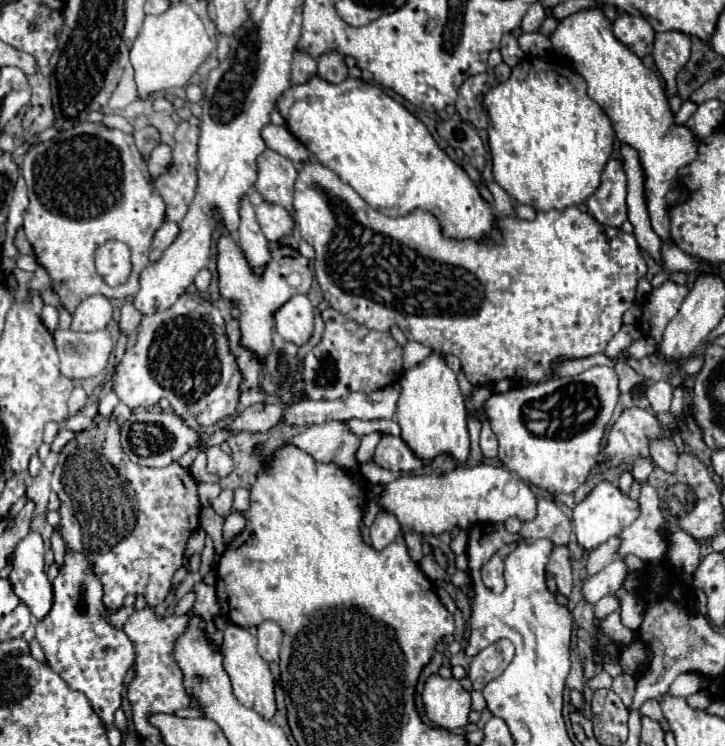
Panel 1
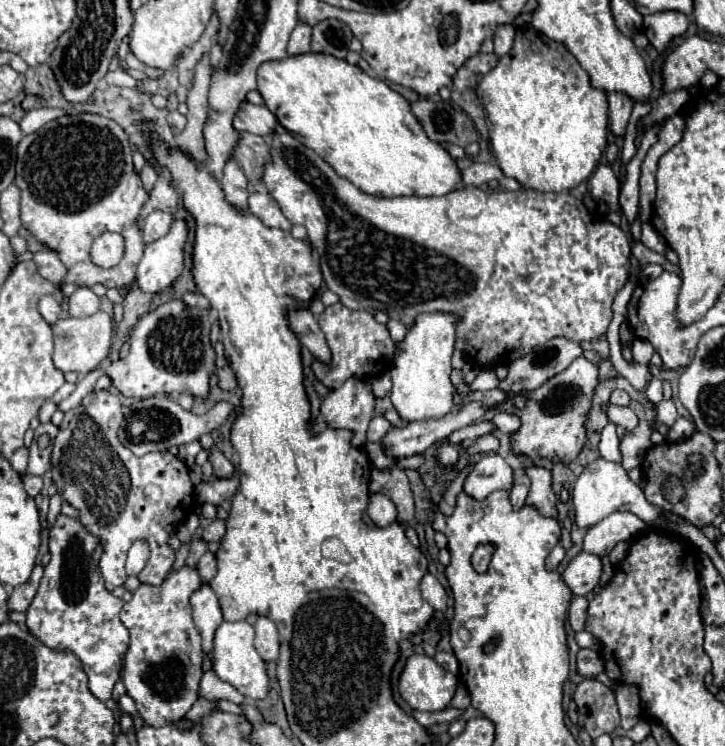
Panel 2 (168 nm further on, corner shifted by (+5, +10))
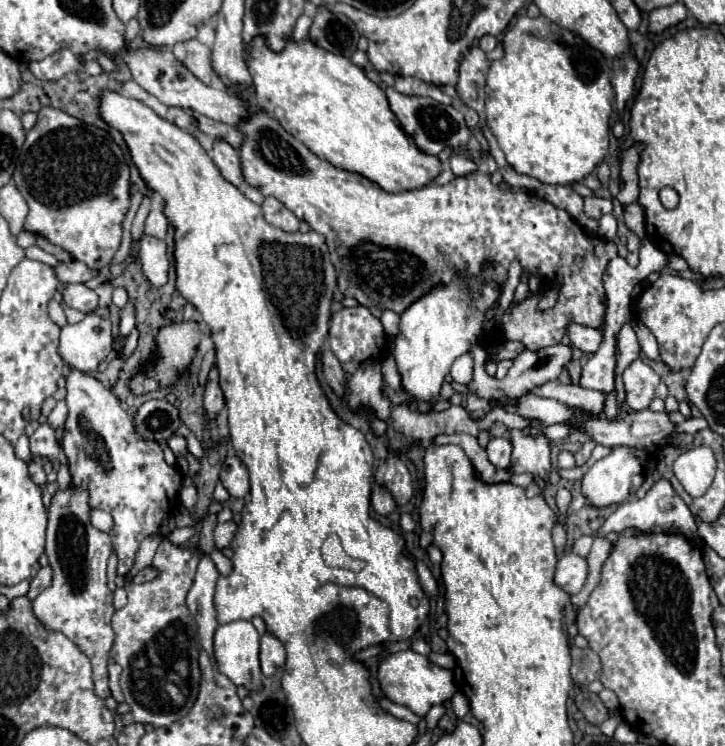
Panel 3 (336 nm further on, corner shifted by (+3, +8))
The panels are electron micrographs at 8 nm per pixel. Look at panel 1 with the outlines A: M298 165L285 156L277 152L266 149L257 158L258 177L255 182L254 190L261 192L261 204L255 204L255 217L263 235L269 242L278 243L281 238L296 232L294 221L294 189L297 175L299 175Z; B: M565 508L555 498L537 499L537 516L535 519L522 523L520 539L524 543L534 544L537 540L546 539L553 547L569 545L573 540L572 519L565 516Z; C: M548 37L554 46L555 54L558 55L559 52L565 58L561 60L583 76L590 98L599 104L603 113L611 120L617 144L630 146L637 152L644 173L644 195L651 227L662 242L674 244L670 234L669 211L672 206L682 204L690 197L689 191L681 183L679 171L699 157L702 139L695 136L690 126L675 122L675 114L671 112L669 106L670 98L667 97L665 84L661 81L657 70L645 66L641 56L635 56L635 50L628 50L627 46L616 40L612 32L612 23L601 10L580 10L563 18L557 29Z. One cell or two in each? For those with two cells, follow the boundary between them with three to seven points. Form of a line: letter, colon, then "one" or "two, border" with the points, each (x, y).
A: two, border (261, 200), (280, 205), (293, 217)
B: one
C: one

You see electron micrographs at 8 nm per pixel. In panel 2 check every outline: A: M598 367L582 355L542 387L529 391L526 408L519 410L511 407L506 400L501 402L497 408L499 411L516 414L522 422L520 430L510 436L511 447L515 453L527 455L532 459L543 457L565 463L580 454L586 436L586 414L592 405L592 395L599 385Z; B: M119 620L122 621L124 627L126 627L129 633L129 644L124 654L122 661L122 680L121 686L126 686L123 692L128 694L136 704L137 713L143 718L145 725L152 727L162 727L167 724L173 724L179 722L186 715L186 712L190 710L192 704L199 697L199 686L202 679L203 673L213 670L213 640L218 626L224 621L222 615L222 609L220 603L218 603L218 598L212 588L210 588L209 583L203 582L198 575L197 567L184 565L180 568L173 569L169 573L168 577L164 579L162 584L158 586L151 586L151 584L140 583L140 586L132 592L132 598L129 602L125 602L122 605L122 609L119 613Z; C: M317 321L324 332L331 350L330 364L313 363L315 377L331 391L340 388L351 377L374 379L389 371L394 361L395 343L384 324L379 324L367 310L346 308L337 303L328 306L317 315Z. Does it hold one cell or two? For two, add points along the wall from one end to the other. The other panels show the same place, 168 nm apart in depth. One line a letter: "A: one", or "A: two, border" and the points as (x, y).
A: one
B: two, border (203, 582), (188, 599), (192, 621), (201, 640), (201, 669), (203, 672)
C: one

